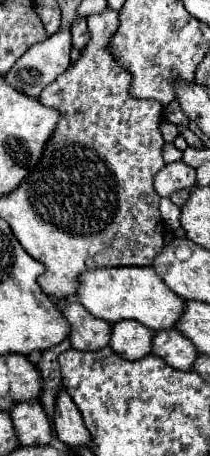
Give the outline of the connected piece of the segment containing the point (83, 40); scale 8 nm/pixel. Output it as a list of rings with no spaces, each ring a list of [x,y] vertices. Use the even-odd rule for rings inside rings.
[[[78,19],[78,21],[74,23],[74,27],[72,27],[72,45],[82,51],[88,41],[90,41],[90,33],[88,33],[86,19]]]

